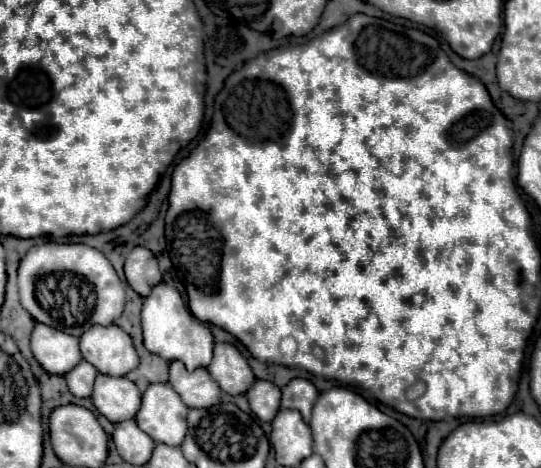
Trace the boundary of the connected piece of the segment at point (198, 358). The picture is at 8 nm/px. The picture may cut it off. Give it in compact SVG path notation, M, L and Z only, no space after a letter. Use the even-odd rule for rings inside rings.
M167 283L155 285L151 295L143 303L141 325L143 325L145 347L151 353L157 353L167 361L179 359L187 365L187 369L207 367L211 363L211 357L213 357L211 329L187 311L187 307L181 299L181 293L175 287L167 285Z

